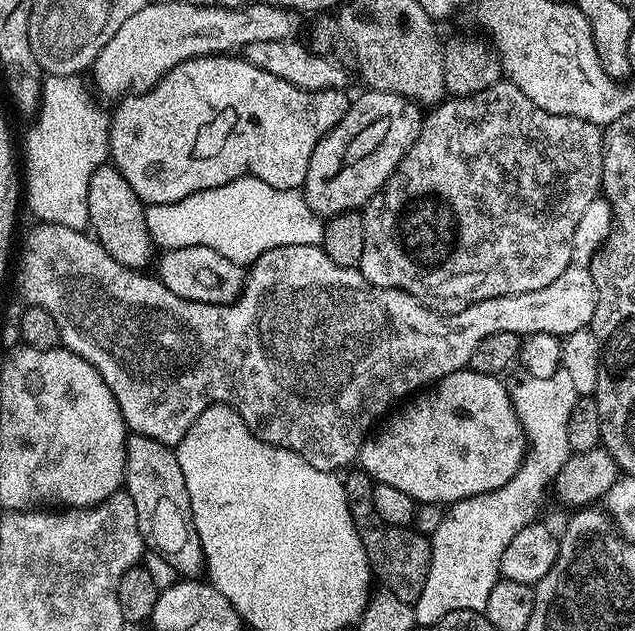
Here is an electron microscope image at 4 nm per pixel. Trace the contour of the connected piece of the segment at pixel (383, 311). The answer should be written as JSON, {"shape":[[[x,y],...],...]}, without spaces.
{"shape":[[[602,196],[594,198],[592,204],[588,204],[588,208],[584,208],[584,216],[580,216],[580,220],[576,224],[576,232],[572,236],[572,260],[568,264],[568,268],[564,268],[564,272],[560,272],[560,276],[556,276],[556,280],[552,280],[552,284],[544,284],[544,288],[536,288],[536,292],[480,300],[476,304],[464,308],[459,314],[437,314],[435,310],[427,308],[424,303],[417,302],[408,292],[383,286],[371,286],[361,269],[332,264],[332,260],[328,260],[328,256],[323,252],[321,246],[309,246],[308,244],[288,244],[284,248],[272,248],[268,252],[264,252],[264,256],[251,262],[246,270],[246,283],[242,286],[241,296],[236,301],[229,302],[227,306],[213,306],[203,302],[184,300],[180,296],[176,296],[176,292],[168,292],[168,288],[164,288],[164,284],[158,277],[150,275],[149,278],[149,273],[130,270],[124,264],[112,260],[112,256],[108,256],[108,252],[99,244],[97,238],[89,233],[66,228],[63,224],[48,222],[36,225],[37,227],[27,236],[26,243],[22,246],[22,259],[18,262],[18,290],[22,293],[23,303],[26,306],[44,308],[48,312],[48,316],[52,316],[52,320],[56,320],[58,336],[63,347],[71,350],[76,356],[88,360],[88,364],[92,364],[92,368],[96,368],[96,372],[100,372],[100,376],[104,376],[104,384],[108,384],[108,388],[112,388],[112,396],[116,396],[116,404],[120,404],[120,412],[126,421],[127,431],[143,434],[152,440],[160,440],[160,444],[174,448],[186,435],[188,428],[192,428],[192,424],[198,419],[200,412],[204,412],[207,406],[219,404],[232,406],[237,409],[244,424],[248,424],[250,431],[260,440],[273,446],[283,446],[289,450],[295,450],[301,458],[308,460],[308,464],[312,464],[312,468],[342,472],[358,462],[358,454],[362,450],[362,443],[368,437],[368,431],[391,407],[409,399],[415,392],[439,382],[444,376],[457,370],[467,369],[473,354],[480,348],[481,342],[486,337],[498,332],[514,332],[521,336],[548,332],[565,336],[577,330],[587,329],[590,321],[594,318],[594,310],[598,307],[598,289],[595,288],[592,280],[590,262],[606,243],[611,225],[612,207],[610,203]]]}

